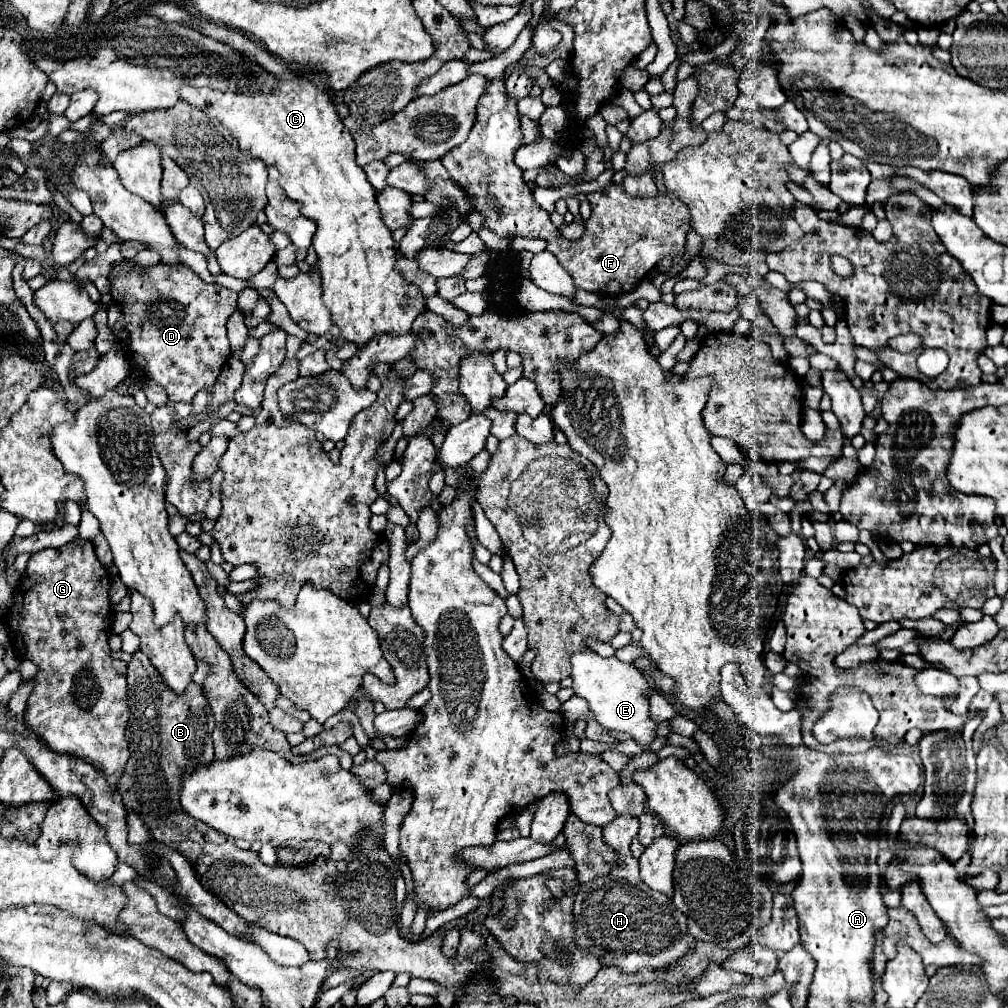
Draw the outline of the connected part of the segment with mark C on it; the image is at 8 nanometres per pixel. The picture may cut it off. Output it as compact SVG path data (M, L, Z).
M303 73L297 81L281 81L277 79L273 87L267 87L263 81L251 81L245 89L239 89L239 91L219 91L219 89L211 89L211 87L181 87L179 89L181 93L181 99L187 101L191 107L197 107L201 109L203 113L207 113L209 117L215 117L223 123L225 129L231 131L231 135L235 135L237 143L239 143L239 149L241 151L249 151L249 155L253 159L259 159L263 161L265 165L273 165L277 167L279 171L279 185L283 189L283 193L287 195L287 199L291 201L297 201L301 205L301 211L303 215L307 215L309 219L313 219L317 223L317 233L313 237L313 247L315 247L315 253L317 253L317 267L319 267L319 275L321 275L321 287L323 287L323 303L325 307L329 309L331 313L331 321L339 327L341 335L345 337L345 341L349 343L355 343L357 349L363 349L373 337L381 335L381 333L391 333L391 335L405 335L411 331L411 325L413 321L425 311L425 299L421 295L421 291L407 283L403 279L403 275L395 269L395 261L397 261L397 249L395 249L395 241L391 237L391 231L387 231L387 227L383 227L383 219L379 215L379 205L375 203L375 189L371 187L371 183L367 183L367 177L365 177L365 171L355 163L355 143L353 143L353 137L349 135L349 131L345 129L341 117L337 115L335 111L335 105L331 101L331 97L327 95L327 89L325 89L325 83L317 77L309 77L309 73Z

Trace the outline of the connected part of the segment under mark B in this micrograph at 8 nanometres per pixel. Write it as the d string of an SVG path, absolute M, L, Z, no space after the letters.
M143 651L133 653L127 665L127 703L131 717L125 735L131 759L119 781L123 803L143 819L157 843L169 845L189 861L195 861L203 851L203 843L213 841L219 845L225 841L225 835L187 815L179 803L183 775L213 761L211 707L195 683L187 687L185 695L173 693Z

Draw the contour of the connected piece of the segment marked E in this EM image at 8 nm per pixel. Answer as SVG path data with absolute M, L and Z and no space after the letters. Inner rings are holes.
M591 649L579 651L571 655L571 677L573 677L573 693L583 697L597 721L613 731L625 731L633 735L639 745L651 743L655 739L655 723L649 719L649 699L645 691L649 689L645 677L633 665L627 665L615 657L601 657Z

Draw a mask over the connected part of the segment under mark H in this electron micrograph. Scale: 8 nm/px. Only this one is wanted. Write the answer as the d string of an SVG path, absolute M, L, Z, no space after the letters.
M617 815L611 823L603 825L603 839L615 849L617 867L611 875L581 885L573 905L577 945L593 953L603 965L613 965L627 973L641 971L643 967L669 967L679 955L687 955L695 947L695 939L687 931L685 915L671 899L651 891L639 877L639 863L629 851L637 829L639 819L633 815Z

